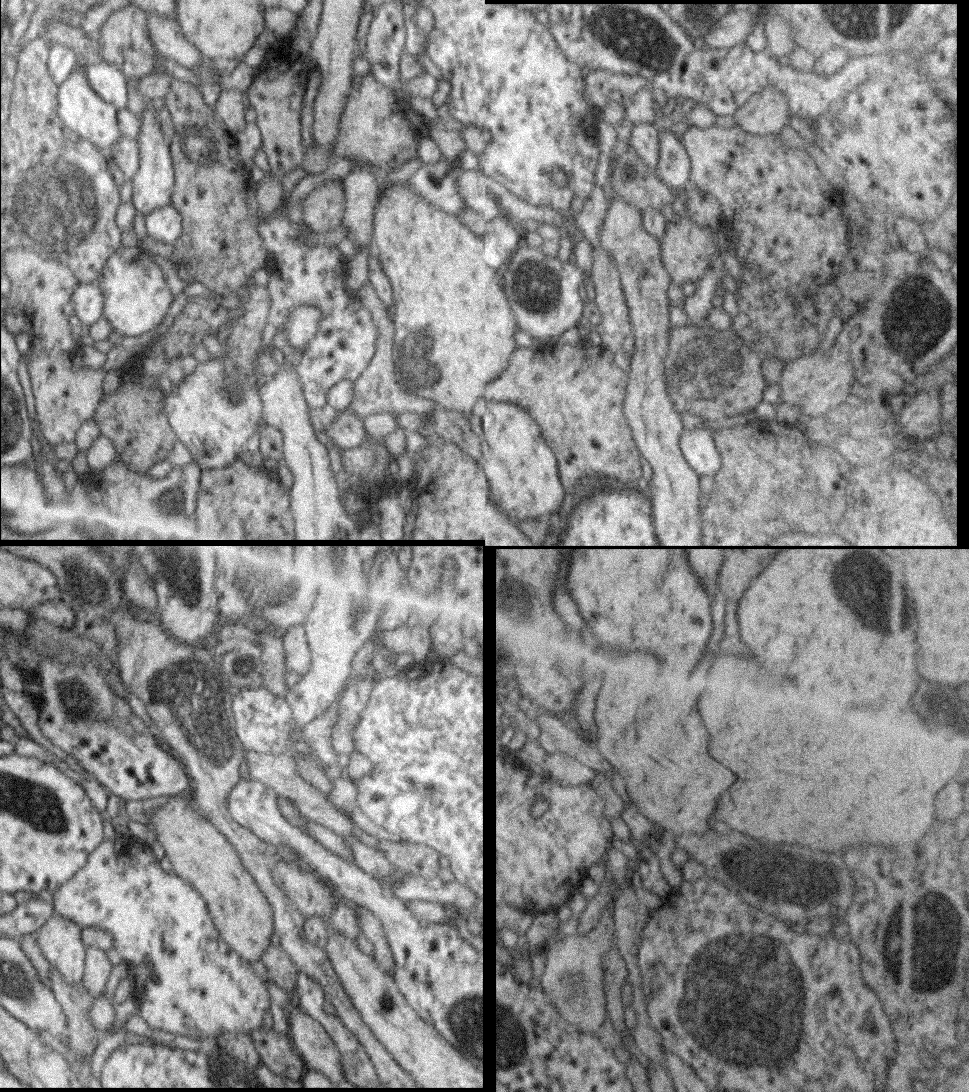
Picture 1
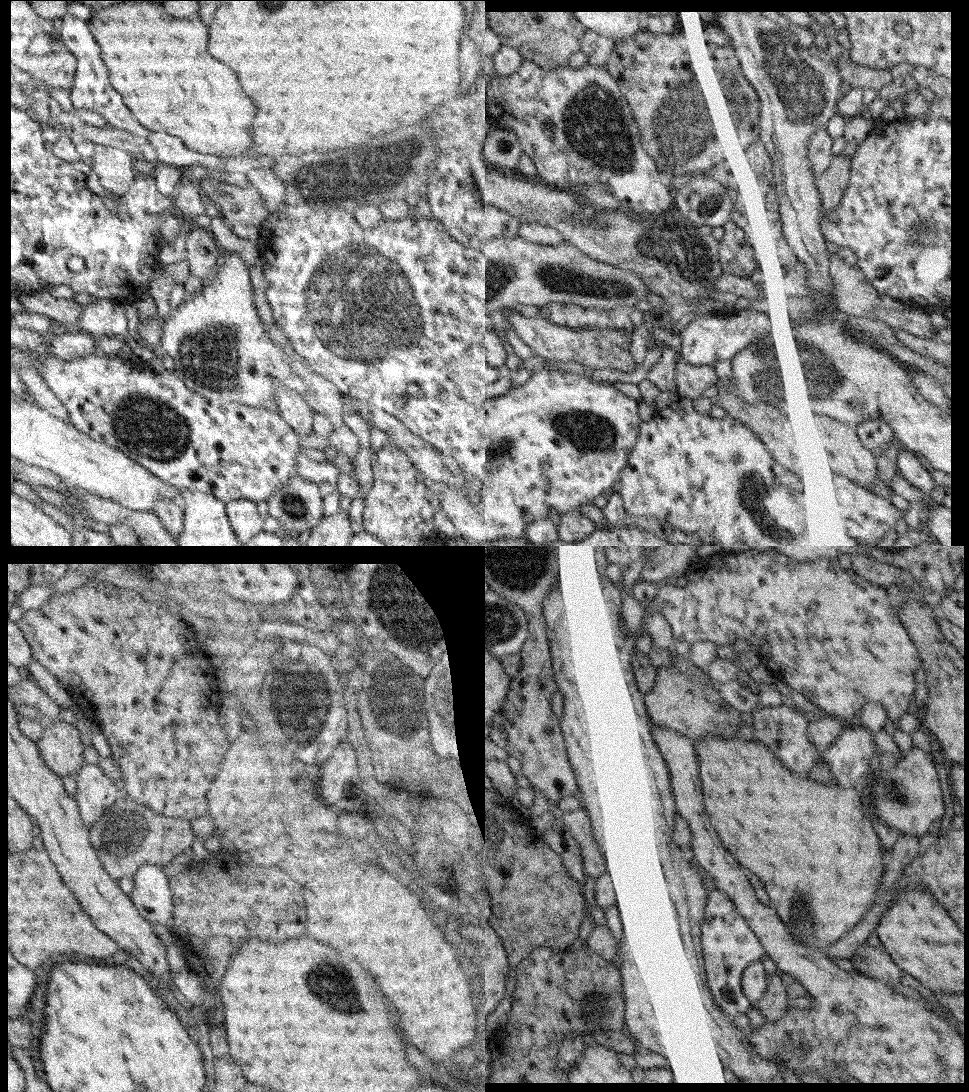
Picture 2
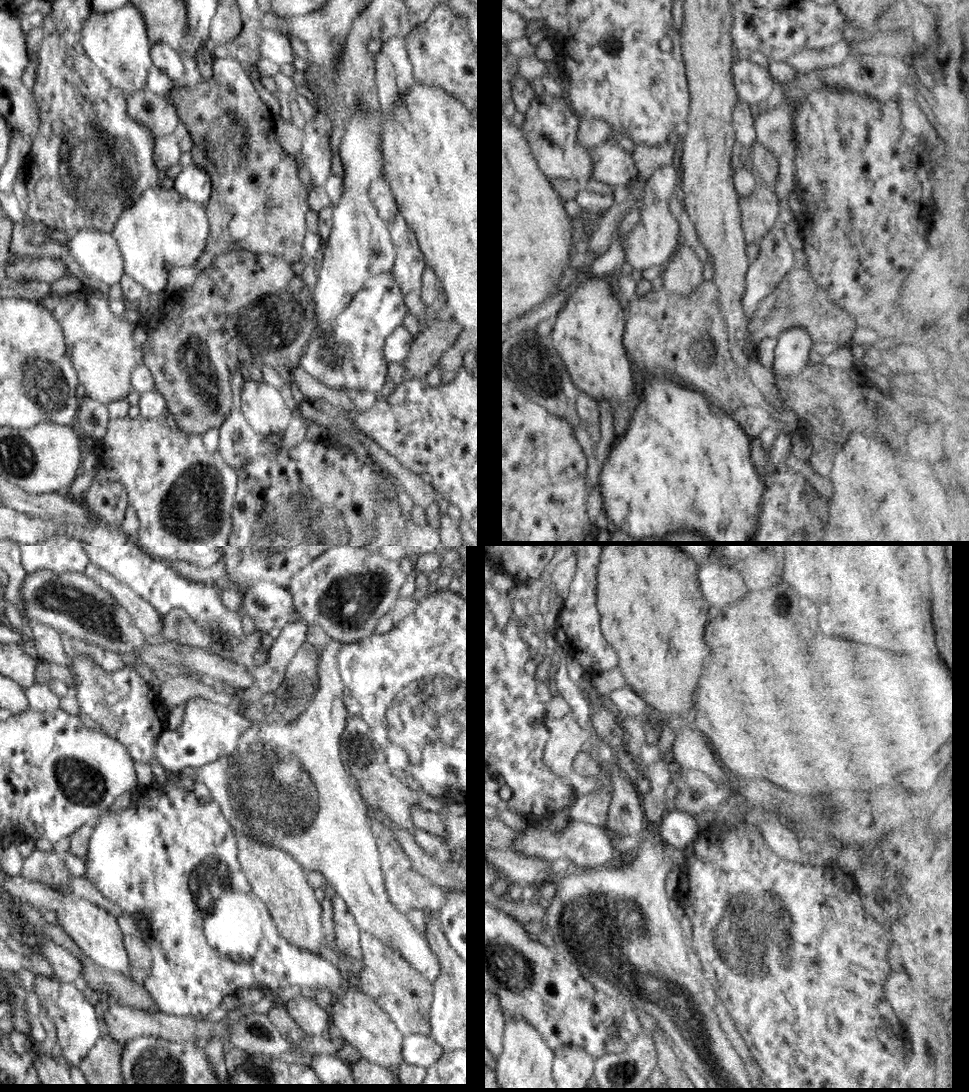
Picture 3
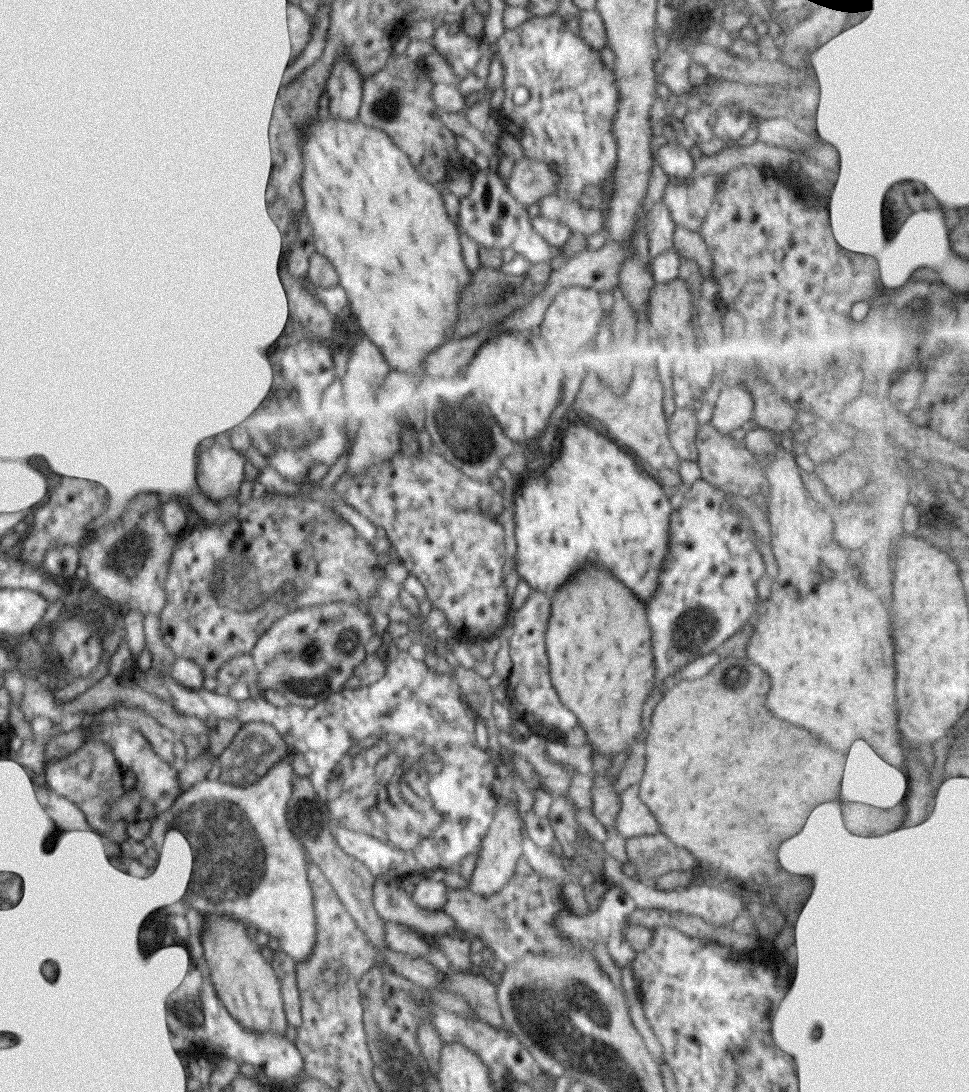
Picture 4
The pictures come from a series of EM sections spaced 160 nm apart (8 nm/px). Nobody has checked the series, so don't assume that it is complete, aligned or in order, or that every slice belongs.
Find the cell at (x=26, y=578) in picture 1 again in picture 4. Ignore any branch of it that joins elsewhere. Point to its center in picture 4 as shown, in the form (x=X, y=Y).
(x=16, y=612)

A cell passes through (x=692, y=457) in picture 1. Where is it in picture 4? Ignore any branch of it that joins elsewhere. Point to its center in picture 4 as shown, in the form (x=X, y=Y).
(x=735, y=406)

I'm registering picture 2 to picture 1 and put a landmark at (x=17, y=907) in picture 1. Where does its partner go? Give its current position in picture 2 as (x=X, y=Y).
(x=583, y=518)

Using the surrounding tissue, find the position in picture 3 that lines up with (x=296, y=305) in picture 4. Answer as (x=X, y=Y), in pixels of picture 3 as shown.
(x=359, y=247)

